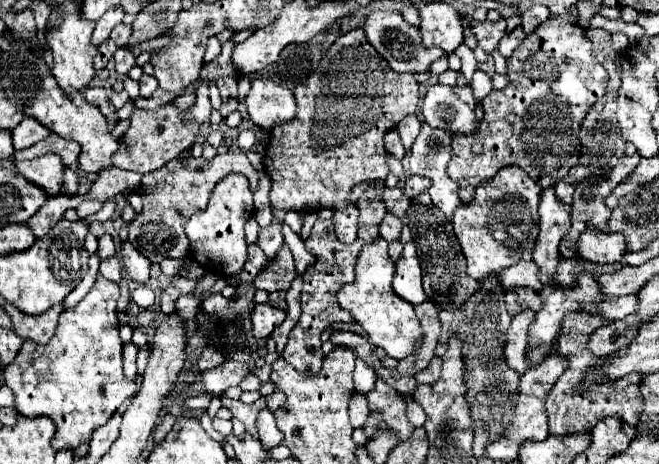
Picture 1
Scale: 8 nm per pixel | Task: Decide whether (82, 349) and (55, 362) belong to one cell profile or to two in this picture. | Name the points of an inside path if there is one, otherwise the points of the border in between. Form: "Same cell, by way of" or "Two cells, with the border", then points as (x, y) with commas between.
Same cell, by way of (70, 362)

